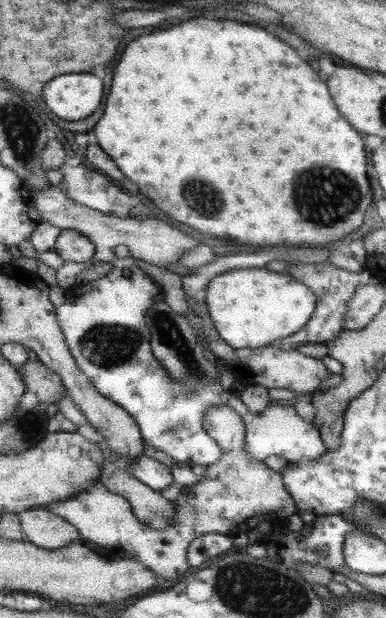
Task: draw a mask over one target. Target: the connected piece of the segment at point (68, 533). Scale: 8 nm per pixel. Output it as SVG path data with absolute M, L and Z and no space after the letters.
M36 507L20 516L27 538L46 549L63 549L82 538L79 527L48 507Z

